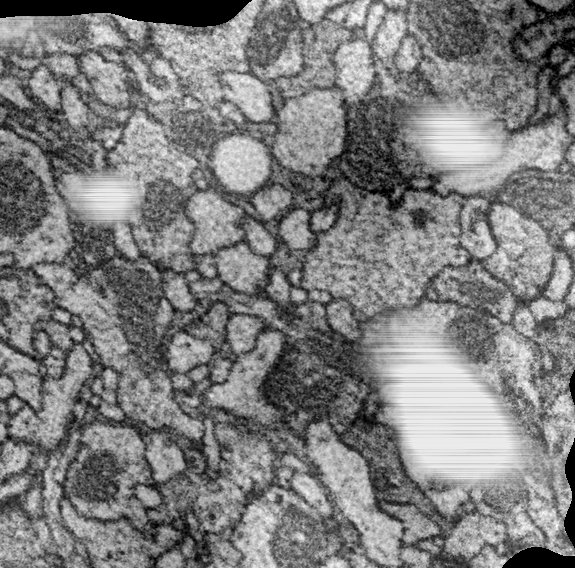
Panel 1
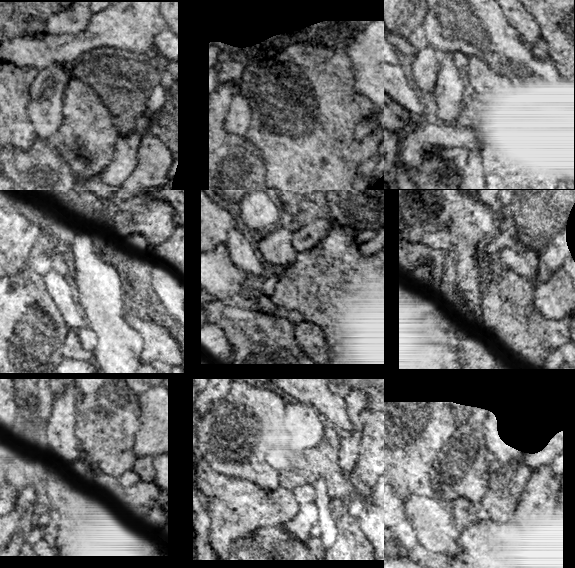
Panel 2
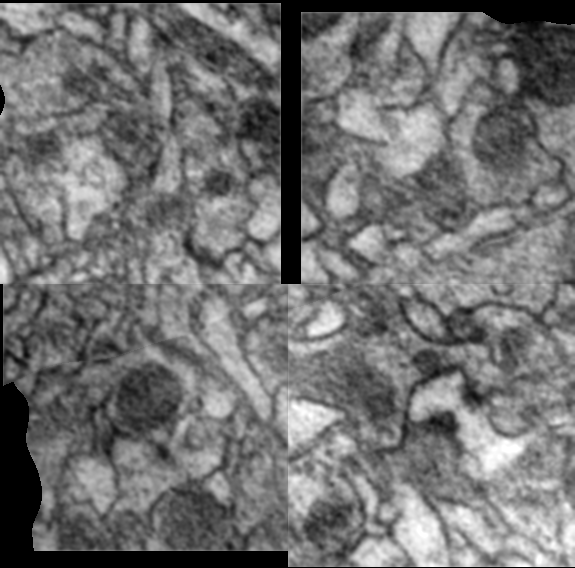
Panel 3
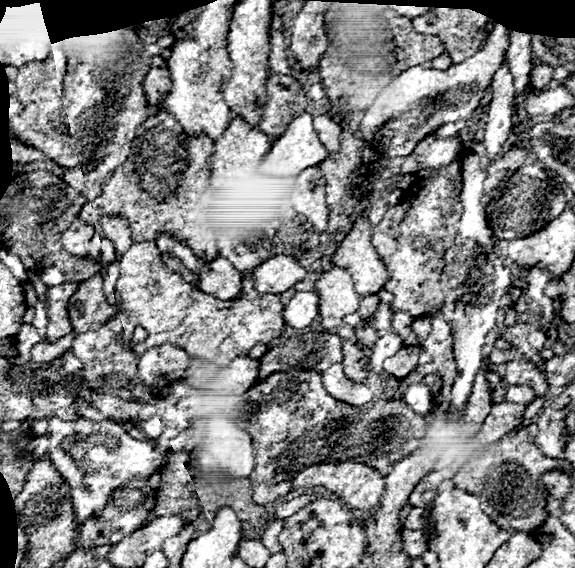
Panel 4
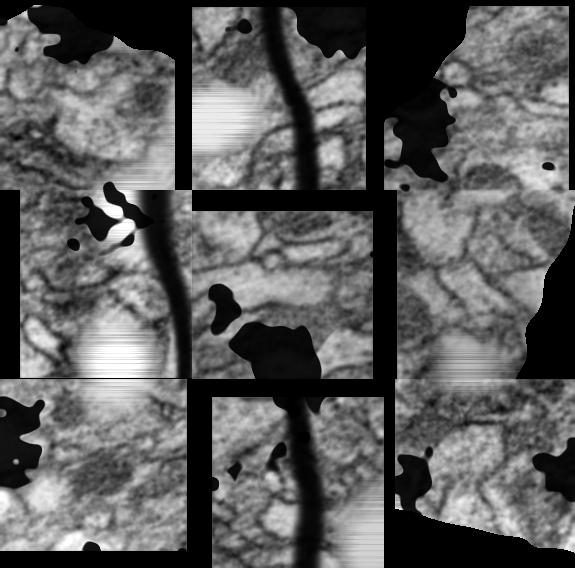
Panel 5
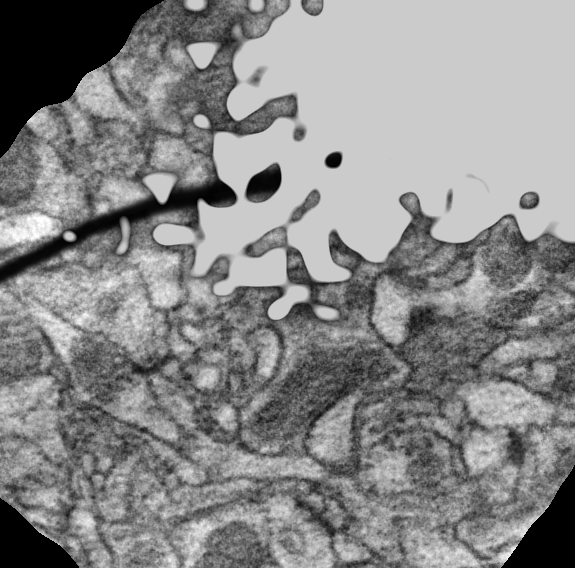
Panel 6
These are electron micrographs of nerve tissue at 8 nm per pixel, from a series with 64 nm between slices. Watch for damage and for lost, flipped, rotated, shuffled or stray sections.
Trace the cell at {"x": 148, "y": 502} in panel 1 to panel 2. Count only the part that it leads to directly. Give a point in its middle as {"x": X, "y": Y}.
{"x": 277, "y": 458}

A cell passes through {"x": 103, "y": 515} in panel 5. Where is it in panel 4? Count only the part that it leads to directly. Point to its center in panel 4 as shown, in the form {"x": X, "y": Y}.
{"x": 329, "y": 133}

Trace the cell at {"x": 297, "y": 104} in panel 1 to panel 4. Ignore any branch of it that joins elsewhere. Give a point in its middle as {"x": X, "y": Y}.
{"x": 234, "y": 167}

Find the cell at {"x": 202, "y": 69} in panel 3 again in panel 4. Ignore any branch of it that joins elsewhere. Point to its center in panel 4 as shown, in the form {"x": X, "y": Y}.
{"x": 432, "y": 153}

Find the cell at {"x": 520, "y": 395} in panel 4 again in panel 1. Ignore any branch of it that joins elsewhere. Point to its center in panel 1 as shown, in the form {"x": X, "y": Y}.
{"x": 55, "y": 363}

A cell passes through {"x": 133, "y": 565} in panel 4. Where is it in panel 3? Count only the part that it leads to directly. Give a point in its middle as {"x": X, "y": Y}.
{"x": 455, "y": 516}

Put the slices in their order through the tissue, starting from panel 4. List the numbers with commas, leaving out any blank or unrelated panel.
4, 6, 3, 5, 2, 1

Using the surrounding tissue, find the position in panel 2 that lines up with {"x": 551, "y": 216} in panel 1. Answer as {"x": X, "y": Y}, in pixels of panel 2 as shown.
{"x": 122, "y": 100}

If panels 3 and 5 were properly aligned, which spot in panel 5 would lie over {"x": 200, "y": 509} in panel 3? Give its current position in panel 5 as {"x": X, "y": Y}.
{"x": 545, "y": 69}

